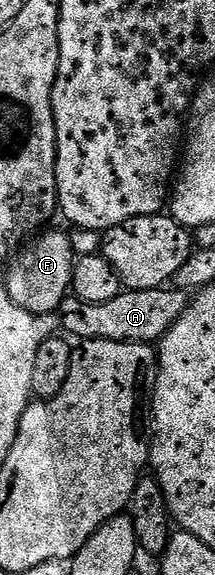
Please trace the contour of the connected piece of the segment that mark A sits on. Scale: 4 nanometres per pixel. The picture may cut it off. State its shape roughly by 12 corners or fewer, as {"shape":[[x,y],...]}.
{"shape":[[171,286],[90,304],[71,294],[57,320],[68,337],[154,345],[182,318]]}

